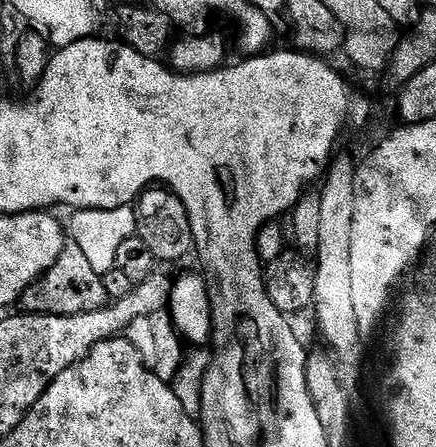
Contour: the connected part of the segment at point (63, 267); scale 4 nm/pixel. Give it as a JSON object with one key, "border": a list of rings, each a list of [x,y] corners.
{"border":[[[73,242],[63,245],[53,266],[38,280],[32,281],[20,297],[21,307],[24,306],[26,312],[43,312],[46,316],[75,316],[105,308],[107,303],[108,297],[99,269],[88,262],[84,250],[80,250],[80,246]]]}

